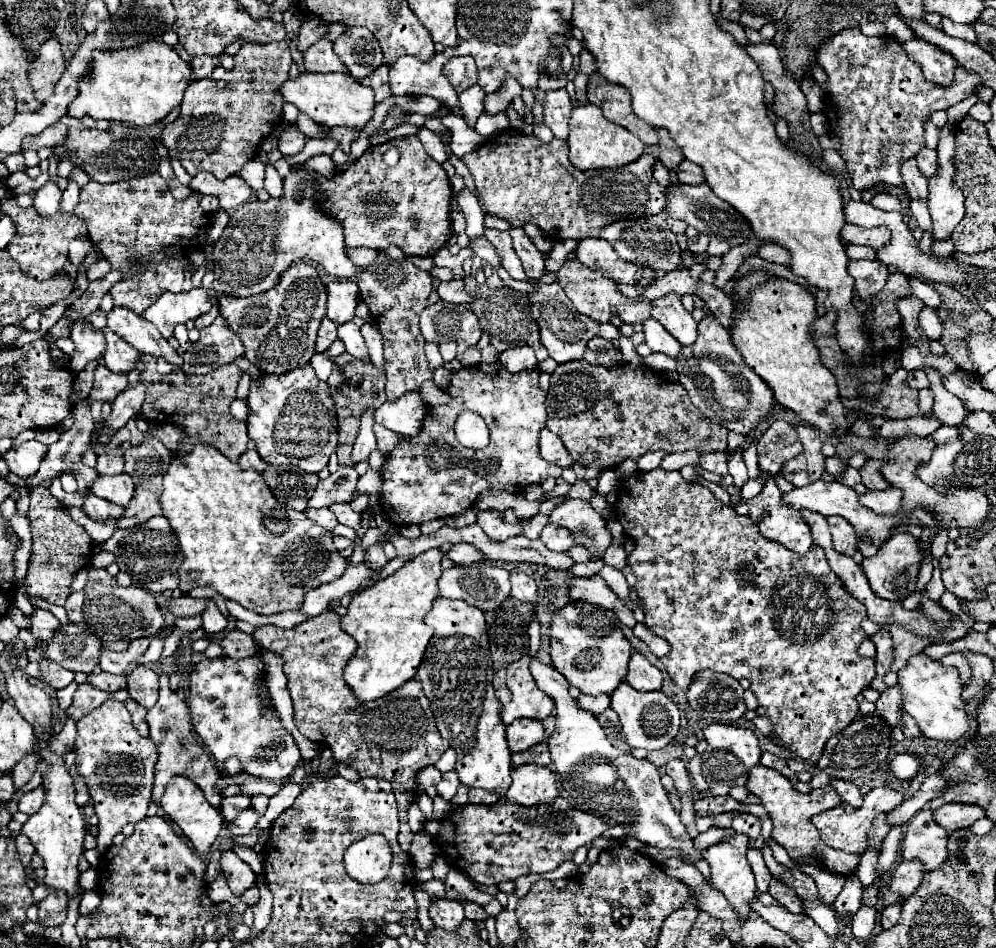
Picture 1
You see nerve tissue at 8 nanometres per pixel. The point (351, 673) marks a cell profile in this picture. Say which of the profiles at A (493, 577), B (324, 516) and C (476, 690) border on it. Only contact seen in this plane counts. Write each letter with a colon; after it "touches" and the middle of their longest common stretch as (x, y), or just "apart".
A: touches (437, 583)
B: apart
C: touches (431, 637)

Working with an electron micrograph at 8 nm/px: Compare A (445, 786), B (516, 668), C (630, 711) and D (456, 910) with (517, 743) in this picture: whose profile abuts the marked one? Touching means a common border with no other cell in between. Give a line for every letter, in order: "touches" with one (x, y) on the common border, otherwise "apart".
A: apart
B: touches (524, 717)
C: apart
D: apart

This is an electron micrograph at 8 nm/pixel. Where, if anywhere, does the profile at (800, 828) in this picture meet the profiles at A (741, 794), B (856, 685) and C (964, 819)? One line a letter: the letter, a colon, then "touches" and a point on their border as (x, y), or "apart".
A: touches (753, 793)
B: apart
C: apart

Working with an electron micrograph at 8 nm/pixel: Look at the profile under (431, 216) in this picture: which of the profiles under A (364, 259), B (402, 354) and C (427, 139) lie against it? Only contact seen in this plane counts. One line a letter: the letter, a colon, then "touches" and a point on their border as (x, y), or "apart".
A: touches (362, 247)
B: touches (395, 246)
C: touches (426, 150)

